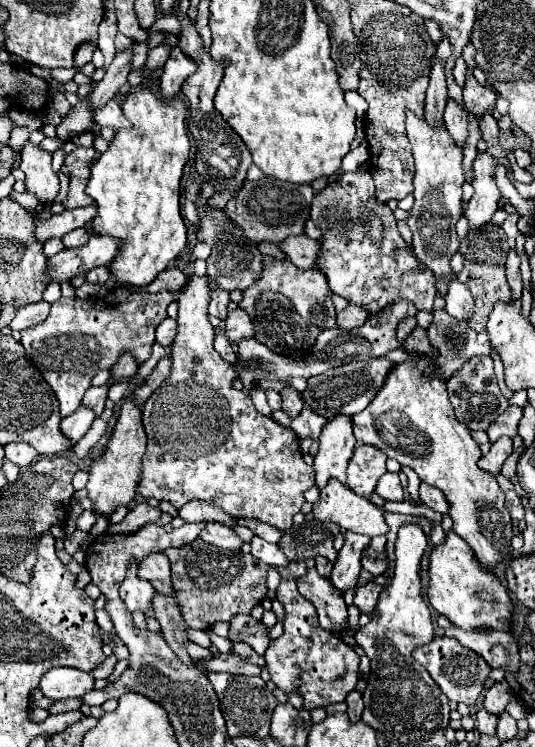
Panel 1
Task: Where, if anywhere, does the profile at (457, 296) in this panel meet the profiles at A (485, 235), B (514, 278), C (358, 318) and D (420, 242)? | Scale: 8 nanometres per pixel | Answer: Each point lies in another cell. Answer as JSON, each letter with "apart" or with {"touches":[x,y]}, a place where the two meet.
{"A":{"touches":[470,293]},"B":"apart","C":"apart","D":{"touches":[447,287]}}

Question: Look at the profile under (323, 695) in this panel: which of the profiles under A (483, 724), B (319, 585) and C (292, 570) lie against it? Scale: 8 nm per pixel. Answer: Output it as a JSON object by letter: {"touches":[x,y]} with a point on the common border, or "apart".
{"A":"apart","B":{"touches":[312,605]},"C":{"touches":[288,579]}}

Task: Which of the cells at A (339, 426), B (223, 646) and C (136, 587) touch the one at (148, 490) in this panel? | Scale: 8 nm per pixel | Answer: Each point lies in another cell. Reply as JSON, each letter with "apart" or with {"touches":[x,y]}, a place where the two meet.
{"A":{"touches":[314,475]},"B":"apart","C":"apart"}

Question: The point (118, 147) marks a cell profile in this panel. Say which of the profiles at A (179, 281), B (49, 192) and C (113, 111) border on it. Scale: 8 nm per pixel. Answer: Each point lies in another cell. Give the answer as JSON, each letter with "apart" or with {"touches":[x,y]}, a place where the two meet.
{"A":{"touches":[156,276]},"B":"apart","C":{"touches":[125,118]}}

